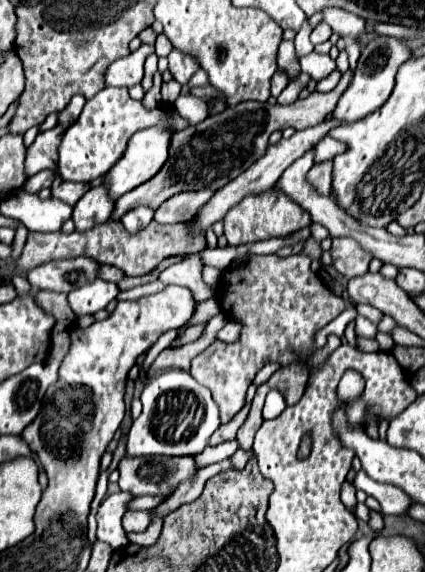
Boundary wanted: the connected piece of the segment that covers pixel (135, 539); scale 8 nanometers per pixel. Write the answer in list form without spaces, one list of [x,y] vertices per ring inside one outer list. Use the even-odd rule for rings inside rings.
[[[153,518],[149,530],[140,533],[128,533],[127,538],[130,543],[139,544],[139,546],[151,546],[157,538],[159,538],[159,532],[161,532],[161,526],[163,526],[163,520],[161,518]]]

